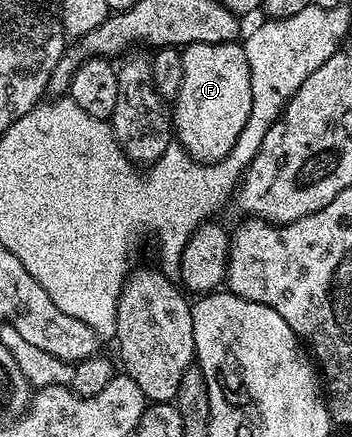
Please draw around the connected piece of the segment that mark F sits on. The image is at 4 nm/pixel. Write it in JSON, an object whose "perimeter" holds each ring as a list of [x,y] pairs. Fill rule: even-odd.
{"perimeter":[[[240,42],[231,43],[190,43],[181,51],[183,79],[179,93],[171,103],[171,127],[176,142],[194,161],[211,164],[225,159],[227,153],[239,139],[247,117],[251,115],[251,73],[247,65],[244,46]]]}

